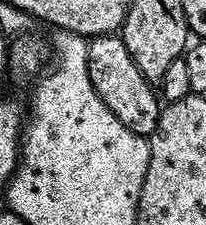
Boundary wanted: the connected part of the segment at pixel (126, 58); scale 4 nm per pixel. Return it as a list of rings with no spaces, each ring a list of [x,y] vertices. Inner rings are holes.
[[[122,36],[97,37],[90,42],[89,60],[91,77],[107,106],[119,116],[121,123],[128,125],[134,133],[151,135],[156,132],[161,112],[161,97],[156,86],[148,81],[140,69],[132,46],[122,41]]]

